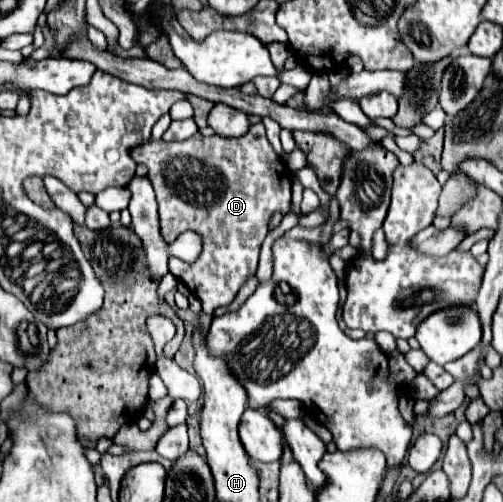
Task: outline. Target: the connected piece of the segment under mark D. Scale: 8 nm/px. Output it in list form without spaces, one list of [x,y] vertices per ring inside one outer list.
[[[262,122],[252,124],[250,132],[240,138],[224,138],[218,134],[204,138],[200,132],[196,132],[186,142],[150,140],[146,146],[134,148],[134,160],[148,168],[148,180],[156,192],[162,236],[166,242],[174,242],[186,230],[194,230],[202,236],[202,252],[196,262],[188,264],[180,258],[169,258],[168,266],[170,274],[184,282],[188,290],[200,298],[204,314],[212,316],[218,306],[228,306],[236,298],[238,290],[248,282],[248,278],[256,274],[260,246],[268,234],[270,218],[276,212],[290,212],[292,178],[288,168],[280,162],[278,154],[270,146]]]

